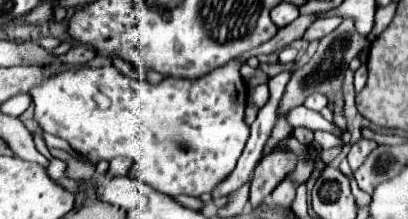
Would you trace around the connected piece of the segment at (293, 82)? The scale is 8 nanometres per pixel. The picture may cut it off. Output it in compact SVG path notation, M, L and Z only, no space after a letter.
M345 19L333 33L329 33L327 37L323 37L323 39L319 41L317 53L311 57L311 61L309 61L307 65L297 67L297 69L291 71L291 79L289 79L289 83L287 83L287 87L285 87L283 99L279 101L279 121L275 123L275 127L273 127L273 131L271 131L271 139L267 141L267 147L265 147L263 157L269 155L269 153L273 151L273 147L275 147L281 139L285 139L287 135L291 135L293 127L287 123L285 115L287 115L287 111L291 111L293 107L303 105L305 97L311 95L311 93L321 93L321 95L327 98L329 103L335 105L335 107L333 107L333 125L339 129L337 139L339 139L339 141L343 139L343 133L347 131L347 121L345 121L345 115L343 115L343 79L345 79L345 71L349 69L351 59L353 59L361 49L365 49L367 45L369 45L369 41L367 41L367 37L363 37L363 35L357 33L355 21L353 21L353 19Z

